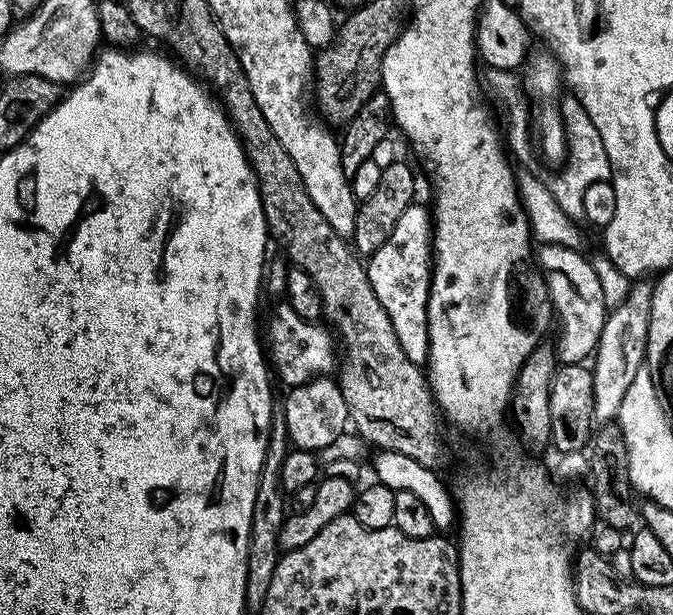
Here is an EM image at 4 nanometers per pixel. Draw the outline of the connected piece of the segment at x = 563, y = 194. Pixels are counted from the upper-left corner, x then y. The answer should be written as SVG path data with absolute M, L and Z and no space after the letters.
M568 94L565 95L560 105L560 114L564 122L565 135L568 138L566 161L562 172L554 179L547 181L547 186L553 194L558 206L575 222L584 220L583 195L593 182L606 181L612 177L612 167L606 155L606 148L598 130L594 127L592 116L586 114L585 108L579 99Z

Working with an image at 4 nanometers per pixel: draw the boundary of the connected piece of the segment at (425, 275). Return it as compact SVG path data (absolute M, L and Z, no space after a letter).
M413 202L398 218L390 238L378 246L373 256L367 257L366 267L370 286L374 286L378 302L382 302L382 310L390 314L394 334L398 334L406 358L423 365L428 359L428 285L432 283L429 209L427 212L420 202Z

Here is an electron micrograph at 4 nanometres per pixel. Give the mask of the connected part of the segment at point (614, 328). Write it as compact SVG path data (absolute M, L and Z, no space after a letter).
M636 282L629 287L628 296L623 302L609 311L606 322L602 326L600 341L594 353L592 369L592 415L598 421L615 421L620 415L622 398L626 390L630 390L630 382L634 382L634 374L645 367L648 350L648 315L652 305L653 285Z

